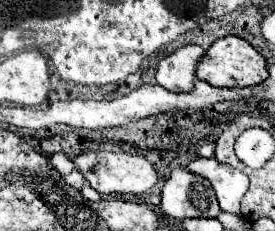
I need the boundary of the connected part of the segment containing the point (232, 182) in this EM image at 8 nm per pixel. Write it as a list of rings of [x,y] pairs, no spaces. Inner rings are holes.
[[[195,158],[189,162],[187,170],[211,182],[221,210],[239,214],[239,202],[249,186],[249,178],[241,170],[221,164],[215,158]]]

